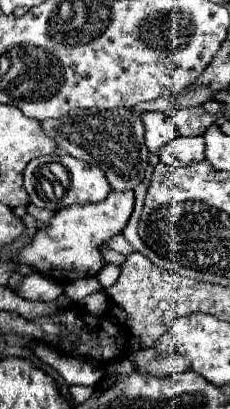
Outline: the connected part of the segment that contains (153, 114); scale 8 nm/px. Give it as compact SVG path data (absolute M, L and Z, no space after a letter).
M150 111L142 113L142 121L146 127L146 147L150 153L156 155L158 145L170 143L172 137L178 137L178 129L174 127L172 119L160 111Z

